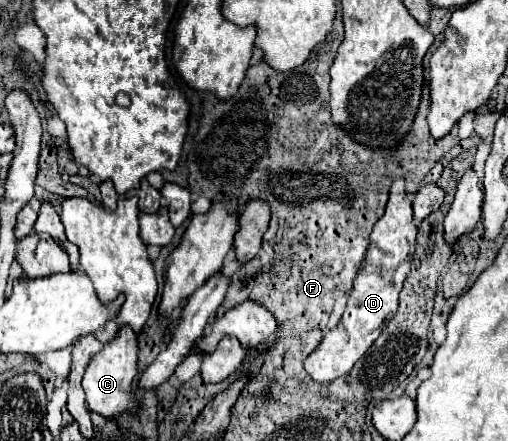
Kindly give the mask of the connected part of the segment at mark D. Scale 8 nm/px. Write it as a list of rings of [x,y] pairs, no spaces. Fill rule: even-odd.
[[[396,179],[390,187],[386,213],[378,219],[370,235],[366,267],[354,279],[354,289],[348,297],[342,319],[336,327],[326,329],[322,343],[306,359],[306,371],[314,381],[330,383],[346,375],[354,367],[354,363],[368,351],[368,347],[374,345],[374,341],[382,333],[384,323],[396,315],[398,293],[410,271],[410,259],[414,255],[414,243],[418,233],[418,227],[412,223],[412,217],[412,201],[404,189],[404,181]]]

